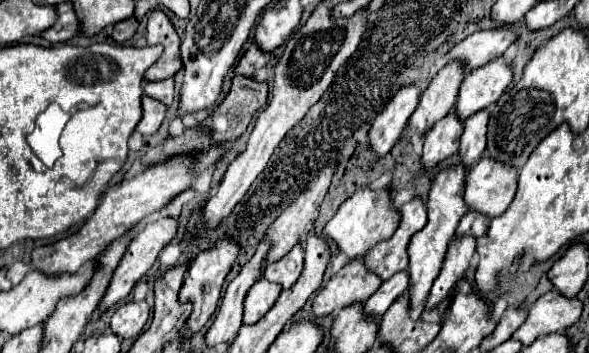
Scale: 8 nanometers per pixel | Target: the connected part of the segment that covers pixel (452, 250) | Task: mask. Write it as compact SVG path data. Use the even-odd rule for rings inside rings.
M453 237L451 239L441 273L435 279L431 293L425 301L425 311L435 309L451 293L451 289L457 285L457 281L461 281L465 277L473 253L475 253L475 239L473 237L461 237L461 239Z

